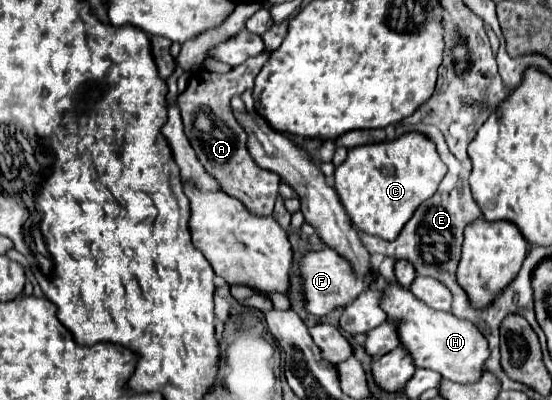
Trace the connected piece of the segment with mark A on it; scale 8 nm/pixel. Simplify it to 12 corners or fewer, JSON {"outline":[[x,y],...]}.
{"outline":[[271,50],[227,74],[193,72],[179,94],[205,172],[251,214],[273,212],[279,176],[249,156],[229,100]]}

